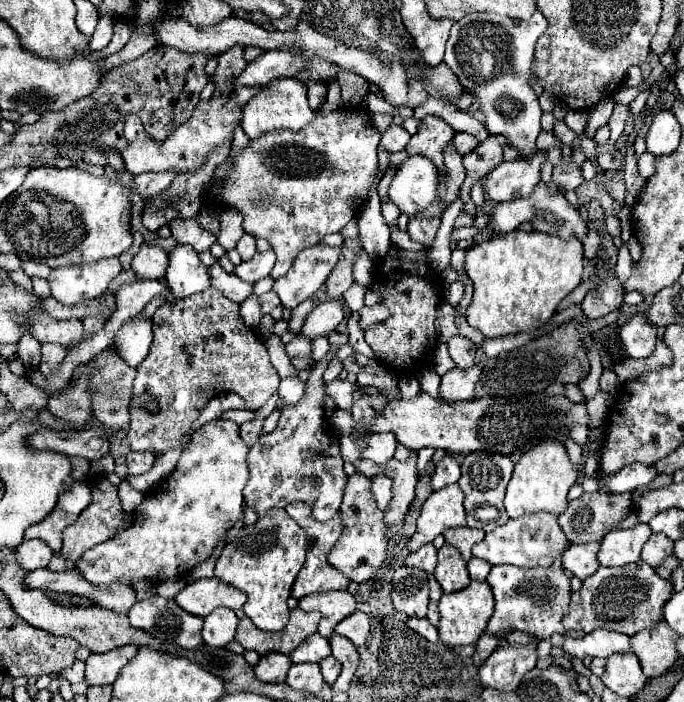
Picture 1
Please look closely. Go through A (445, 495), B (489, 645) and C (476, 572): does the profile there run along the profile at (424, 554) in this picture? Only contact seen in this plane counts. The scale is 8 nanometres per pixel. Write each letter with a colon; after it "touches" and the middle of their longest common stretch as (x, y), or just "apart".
A: touches (420, 546)
B: apart
C: apart

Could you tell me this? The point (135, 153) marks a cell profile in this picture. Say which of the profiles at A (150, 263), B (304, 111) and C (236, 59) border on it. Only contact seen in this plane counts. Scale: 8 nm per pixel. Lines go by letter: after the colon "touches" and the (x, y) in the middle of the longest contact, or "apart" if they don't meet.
A: apart
B: touches (242, 114)
C: touches (222, 96)

